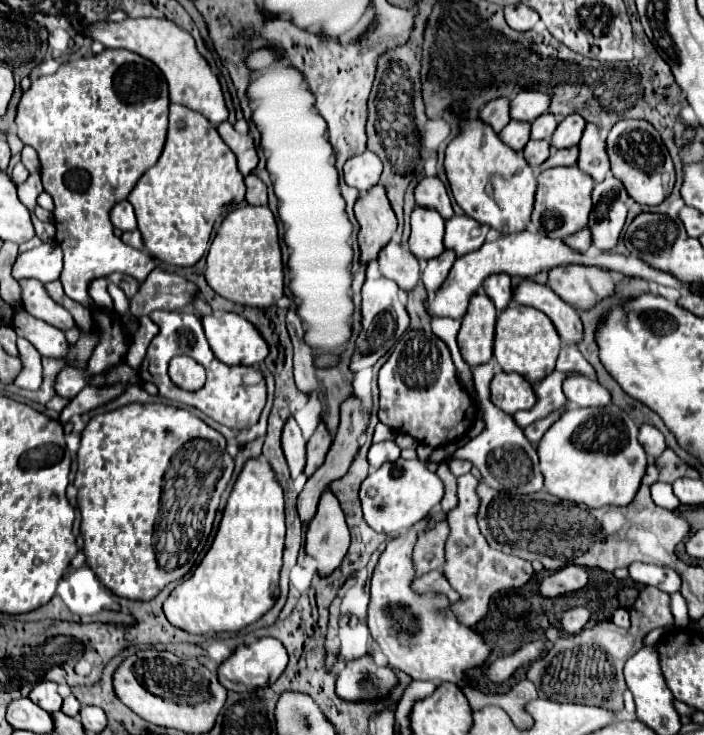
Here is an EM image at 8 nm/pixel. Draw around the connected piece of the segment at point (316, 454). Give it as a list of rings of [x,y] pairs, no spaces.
[[[321,422],[315,430],[315,434],[309,438],[307,442],[307,466],[305,466],[305,476],[311,476],[323,462],[325,456],[331,448],[333,442],[333,434],[327,430],[325,422]]]

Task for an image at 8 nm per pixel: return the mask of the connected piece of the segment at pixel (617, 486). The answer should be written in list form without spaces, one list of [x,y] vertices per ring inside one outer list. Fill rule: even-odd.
[[[615,404],[603,408],[571,408],[565,412],[549,432],[541,438],[537,446],[541,472],[545,476],[545,490],[563,500],[575,500],[577,504],[587,504],[591,508],[601,506],[627,506],[641,484],[647,468],[647,454],[639,444],[639,426]]]

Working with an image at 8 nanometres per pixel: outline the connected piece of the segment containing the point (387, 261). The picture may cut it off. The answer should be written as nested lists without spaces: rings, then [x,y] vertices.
[[[389,242],[381,250],[377,262],[381,276],[393,280],[403,292],[411,292],[421,280],[419,260],[411,252],[403,252],[397,242]]]

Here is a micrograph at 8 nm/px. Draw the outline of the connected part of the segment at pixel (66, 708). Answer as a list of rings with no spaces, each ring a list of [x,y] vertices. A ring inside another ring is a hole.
[[[69,694],[69,696],[63,700],[61,712],[65,712],[67,716],[73,716],[73,718],[77,718],[77,716],[79,716],[79,708],[81,708],[81,704],[77,702],[77,698],[75,698],[73,694]]]

